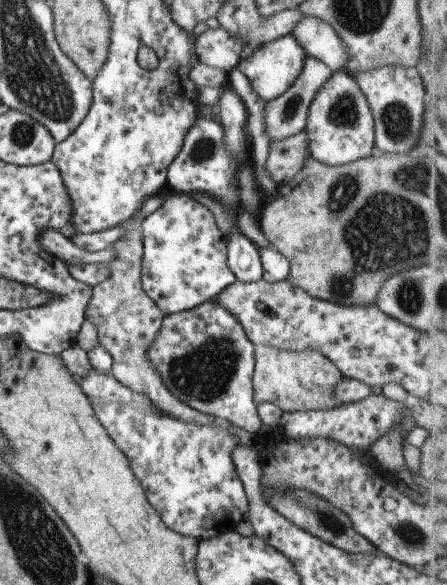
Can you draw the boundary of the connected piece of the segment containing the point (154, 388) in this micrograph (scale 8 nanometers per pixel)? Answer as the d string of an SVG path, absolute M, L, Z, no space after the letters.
M137 228L127 232L127 237L119 240L110 249L117 250L118 258L109 263L110 276L92 287L91 300L84 308L84 317L97 328L98 344L112 356L113 364L110 372L121 381L121 384L129 384L133 392L147 395L161 414L185 423L221 426L231 431L234 428L231 423L199 412L175 398L146 357L146 350L159 332L165 314L142 287L144 244L141 230Z

